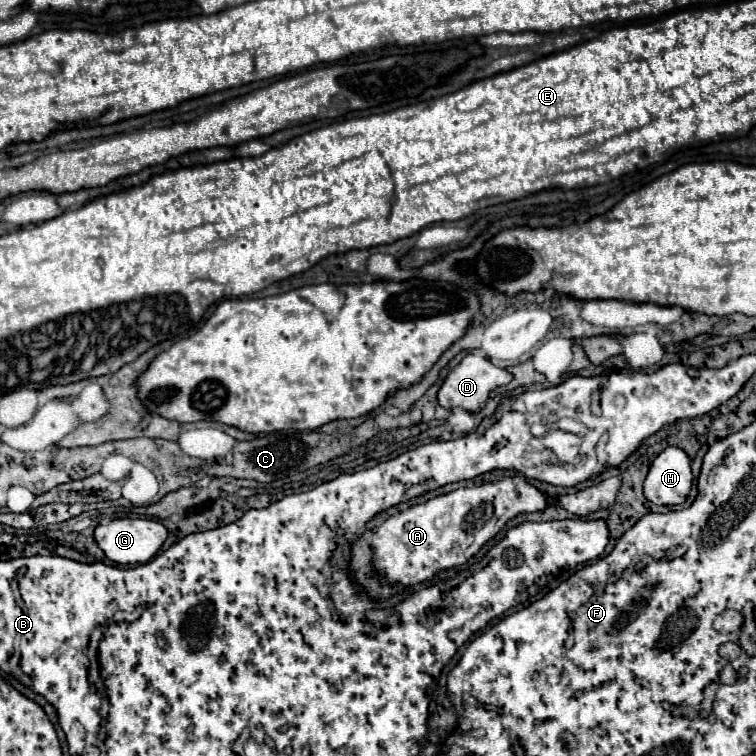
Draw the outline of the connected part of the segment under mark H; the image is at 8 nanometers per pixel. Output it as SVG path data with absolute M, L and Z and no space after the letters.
M681 448L663 450L651 464L645 480L645 498L653 504L683 504L693 484L691 460Z

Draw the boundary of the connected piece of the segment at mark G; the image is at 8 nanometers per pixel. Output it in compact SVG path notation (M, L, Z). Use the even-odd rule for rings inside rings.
M119 518L119 520L111 520L109 524L99 524L95 528L95 540L99 542L101 550L109 560L117 564L149 562L159 552L165 538L167 538L167 528L161 522L149 518Z

